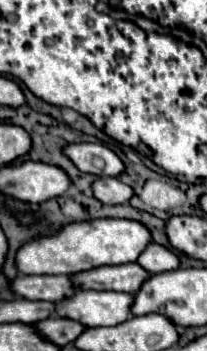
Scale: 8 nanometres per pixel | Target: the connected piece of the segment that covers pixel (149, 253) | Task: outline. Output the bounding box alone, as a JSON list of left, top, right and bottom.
[137,242,179,274]

